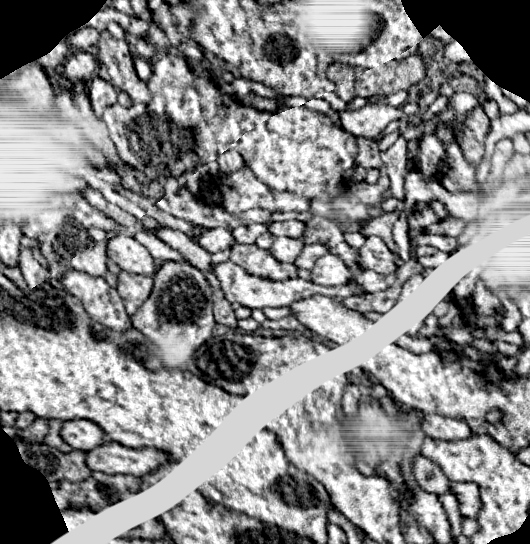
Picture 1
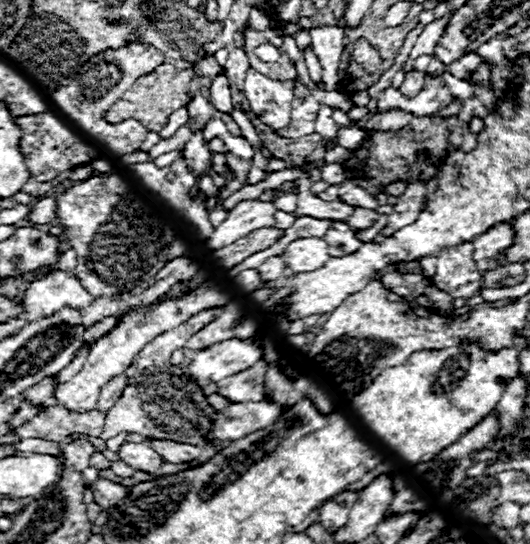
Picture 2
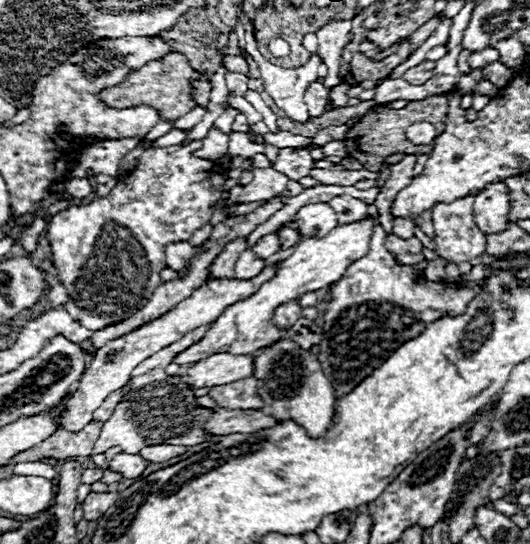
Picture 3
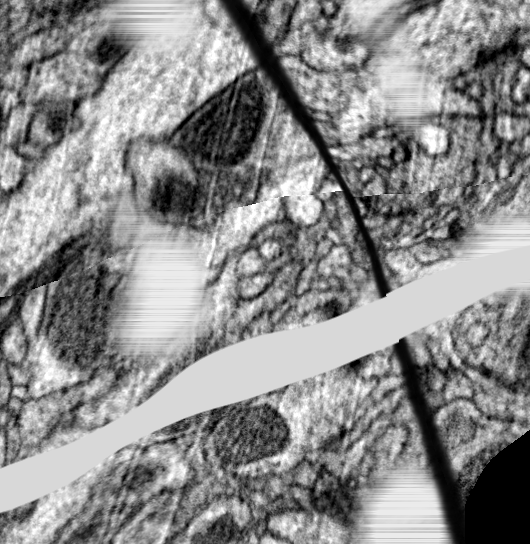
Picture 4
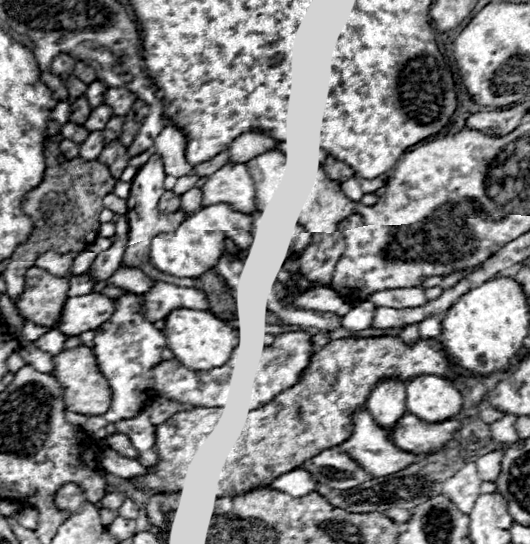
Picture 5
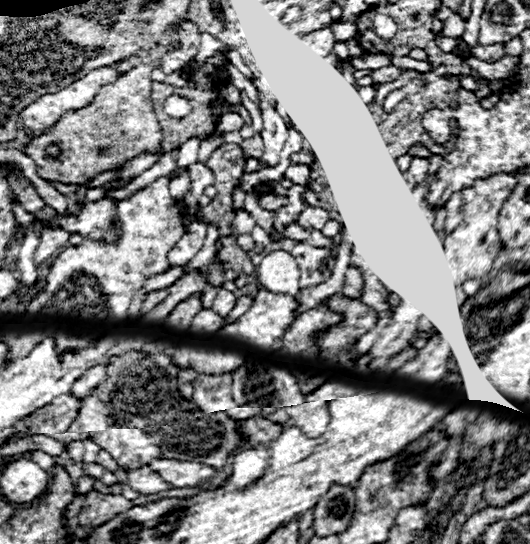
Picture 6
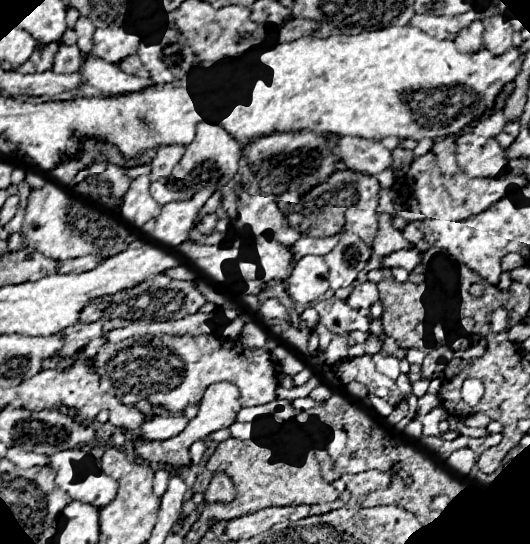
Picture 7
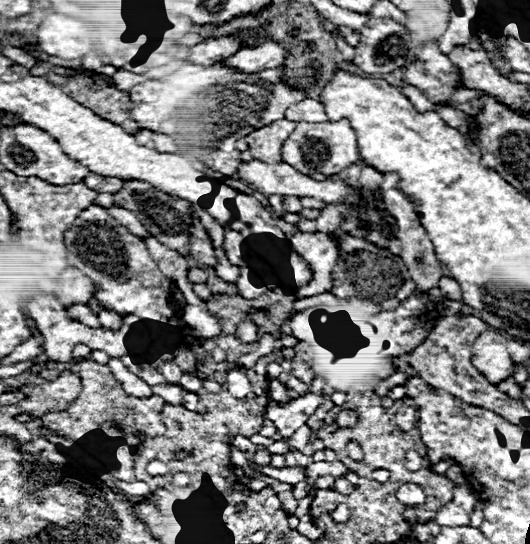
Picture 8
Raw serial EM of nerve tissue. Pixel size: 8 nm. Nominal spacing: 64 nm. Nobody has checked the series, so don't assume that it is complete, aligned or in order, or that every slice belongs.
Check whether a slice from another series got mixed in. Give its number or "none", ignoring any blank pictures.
5

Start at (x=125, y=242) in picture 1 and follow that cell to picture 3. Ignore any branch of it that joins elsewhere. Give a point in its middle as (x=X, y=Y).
(x=218, y=369)

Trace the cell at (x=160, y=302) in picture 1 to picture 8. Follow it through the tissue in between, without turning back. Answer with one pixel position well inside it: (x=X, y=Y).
(x=325, y=148)

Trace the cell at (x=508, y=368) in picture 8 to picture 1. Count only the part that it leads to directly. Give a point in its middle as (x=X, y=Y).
(x=448, y=430)

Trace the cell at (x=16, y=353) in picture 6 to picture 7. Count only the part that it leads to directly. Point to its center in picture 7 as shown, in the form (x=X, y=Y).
(x=80, y=334)

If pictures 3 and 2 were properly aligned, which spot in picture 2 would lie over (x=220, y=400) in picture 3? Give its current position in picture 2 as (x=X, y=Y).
(x=236, y=393)

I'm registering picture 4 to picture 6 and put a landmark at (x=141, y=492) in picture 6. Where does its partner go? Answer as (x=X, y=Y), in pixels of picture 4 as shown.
(x=0, y=337)

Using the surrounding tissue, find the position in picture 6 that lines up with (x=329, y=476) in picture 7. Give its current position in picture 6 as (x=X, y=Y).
(x=150, y=82)

